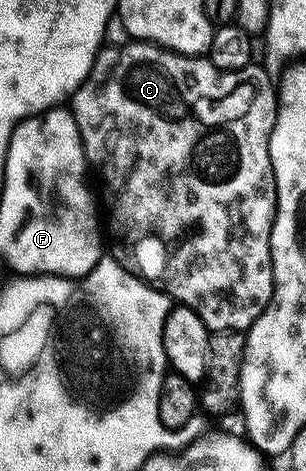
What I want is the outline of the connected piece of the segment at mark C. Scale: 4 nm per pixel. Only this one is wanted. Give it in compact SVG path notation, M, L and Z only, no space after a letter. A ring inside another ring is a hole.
M131 41L119 47L106 45L99 50L88 77L74 91L72 110L89 166L93 170L95 167L102 175L126 175L122 216L110 223L115 245L130 250L120 255L123 265L157 291L169 295L175 304L191 307L209 331L249 331L256 317L260 317L263 309L270 304L274 292L270 234L274 228L274 214L278 212L278 194L270 156L270 138L278 116L278 92L269 70L261 65L251 65L235 71L221 71L210 63L209 58L181 55L178 51L145 41Z

